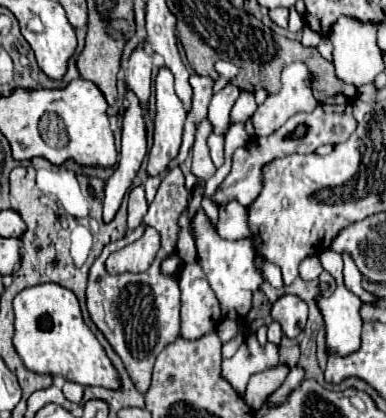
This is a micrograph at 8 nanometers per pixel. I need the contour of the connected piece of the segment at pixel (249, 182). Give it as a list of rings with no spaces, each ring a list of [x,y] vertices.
[[[344,104],[344,106],[316,106],[312,112],[300,112],[294,114],[292,118],[288,118],[288,122],[284,126],[280,126],[280,130],[276,130],[276,134],[270,134],[268,138],[252,138],[246,146],[236,148],[232,154],[232,170],[230,174],[224,178],[224,182],[218,186],[218,190],[214,192],[214,196],[210,198],[218,208],[226,206],[228,202],[236,200],[242,206],[248,206],[262,190],[260,184],[260,174],[262,168],[272,162],[274,158],[280,156],[288,156],[288,154],[310,154],[314,152],[318,146],[322,144],[338,144],[350,138],[350,134],[356,130],[356,120],[352,116],[352,106]]]

